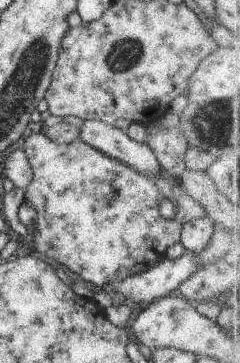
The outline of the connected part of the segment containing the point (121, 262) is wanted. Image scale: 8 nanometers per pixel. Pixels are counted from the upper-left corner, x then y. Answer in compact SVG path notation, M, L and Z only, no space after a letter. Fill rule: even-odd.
M40 131L37 134L27 136L23 140L22 150L25 153L27 162L32 170L31 180L29 181L27 188L24 190L25 202L27 202L35 211L33 231L29 235L29 239L33 241L34 248L37 252L43 253L57 263L65 266L70 272L73 272L73 274L76 274L81 278L83 283L91 285L91 287L99 288L103 286L108 289L111 284L117 284L117 280L114 280L114 277L117 277L122 281L128 276L147 272L149 268L153 268L153 266L159 261L165 259L165 250L167 250L169 246L173 246L173 244L180 242L181 228L183 228L185 222L210 215L203 211L204 208L202 208L198 202L185 194L184 189L181 188L179 184L175 184L175 182L173 182L173 176L169 175L167 172L163 174L163 176L159 176L159 178L157 178L157 176L145 176L145 174L139 174L139 172L135 172L133 168L126 168L126 166L123 166L120 162L107 158L105 154L99 152L99 150L95 150L92 146L85 144L79 138L73 140L73 142L69 142L69 144L57 143L47 138L43 135L43 132ZM162 199L169 200L175 207L176 213L172 219L163 218L163 216L159 214L158 208Z

